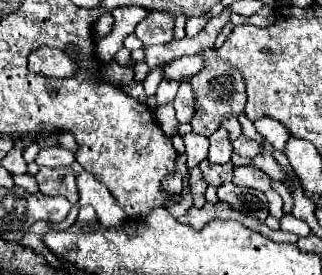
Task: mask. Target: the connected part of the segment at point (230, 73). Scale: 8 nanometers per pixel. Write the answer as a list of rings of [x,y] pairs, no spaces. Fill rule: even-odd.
[[[215,48],[205,50],[203,56],[207,62],[205,70],[191,78],[191,86],[195,92],[195,120],[191,120],[191,126],[193,126],[193,132],[203,134],[203,136],[211,136],[219,128],[221,120],[239,116],[243,112],[245,102],[247,102],[247,94],[245,94],[245,78],[239,68],[221,60]]]

